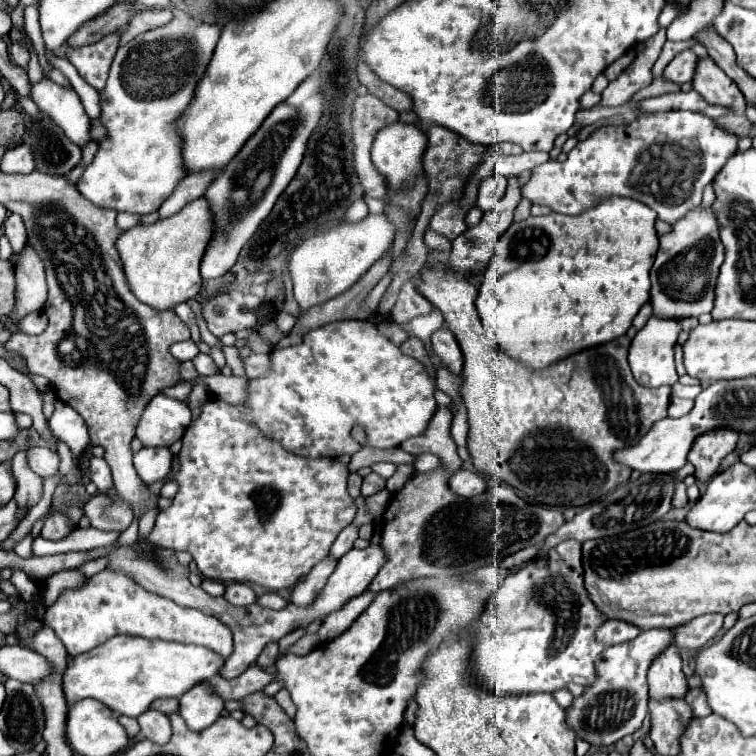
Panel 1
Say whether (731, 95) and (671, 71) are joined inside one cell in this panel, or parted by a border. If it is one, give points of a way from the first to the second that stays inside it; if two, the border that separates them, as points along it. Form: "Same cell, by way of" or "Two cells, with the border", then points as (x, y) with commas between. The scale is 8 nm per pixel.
Two cells, with the border (689, 86), (693, 81), (694, 73), (699, 59)

